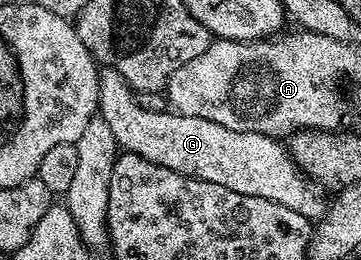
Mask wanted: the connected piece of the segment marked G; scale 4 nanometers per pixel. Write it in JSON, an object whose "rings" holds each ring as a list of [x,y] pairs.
{"rings":[[[103,68],[98,75],[98,113],[112,127],[112,135],[116,135],[119,150],[135,153],[148,163],[156,163],[160,167],[168,167],[168,171],[176,171],[185,177],[200,179],[208,183],[220,183],[220,187],[228,187],[228,191],[237,191],[240,195],[252,195],[256,199],[272,199],[280,203],[280,207],[289,207],[299,215],[311,219],[321,219],[328,212],[323,190],[315,185],[305,173],[299,169],[289,148],[279,138],[269,137],[263,133],[241,133],[228,127],[220,127],[220,123],[212,123],[208,119],[200,119],[192,115],[165,111],[157,113],[154,109],[145,109],[138,105],[139,98],[133,89],[124,87],[122,76],[115,69]]]}

